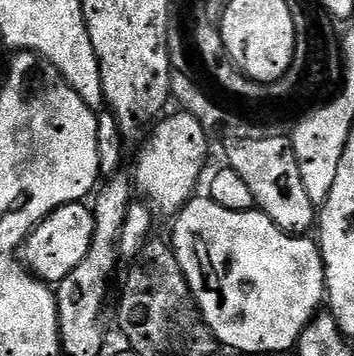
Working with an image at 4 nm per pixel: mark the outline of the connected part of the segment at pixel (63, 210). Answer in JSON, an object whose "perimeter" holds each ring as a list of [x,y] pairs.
{"perimeter":[[[73,201],[71,205],[61,205],[52,211],[33,229],[20,250],[20,260],[40,281],[57,283],[63,281],[80,263],[92,247],[94,234],[94,211],[89,204]]]}

